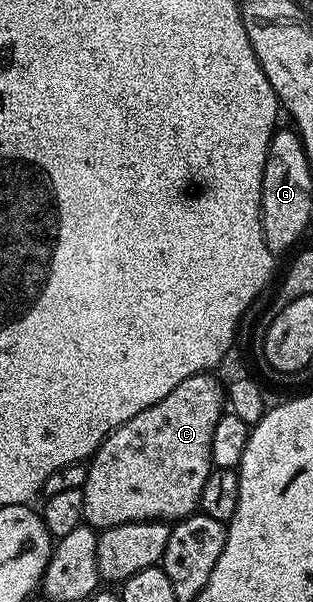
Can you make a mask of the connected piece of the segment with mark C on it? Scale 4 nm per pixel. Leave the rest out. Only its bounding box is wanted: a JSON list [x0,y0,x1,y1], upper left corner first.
[82,374,226,530]

